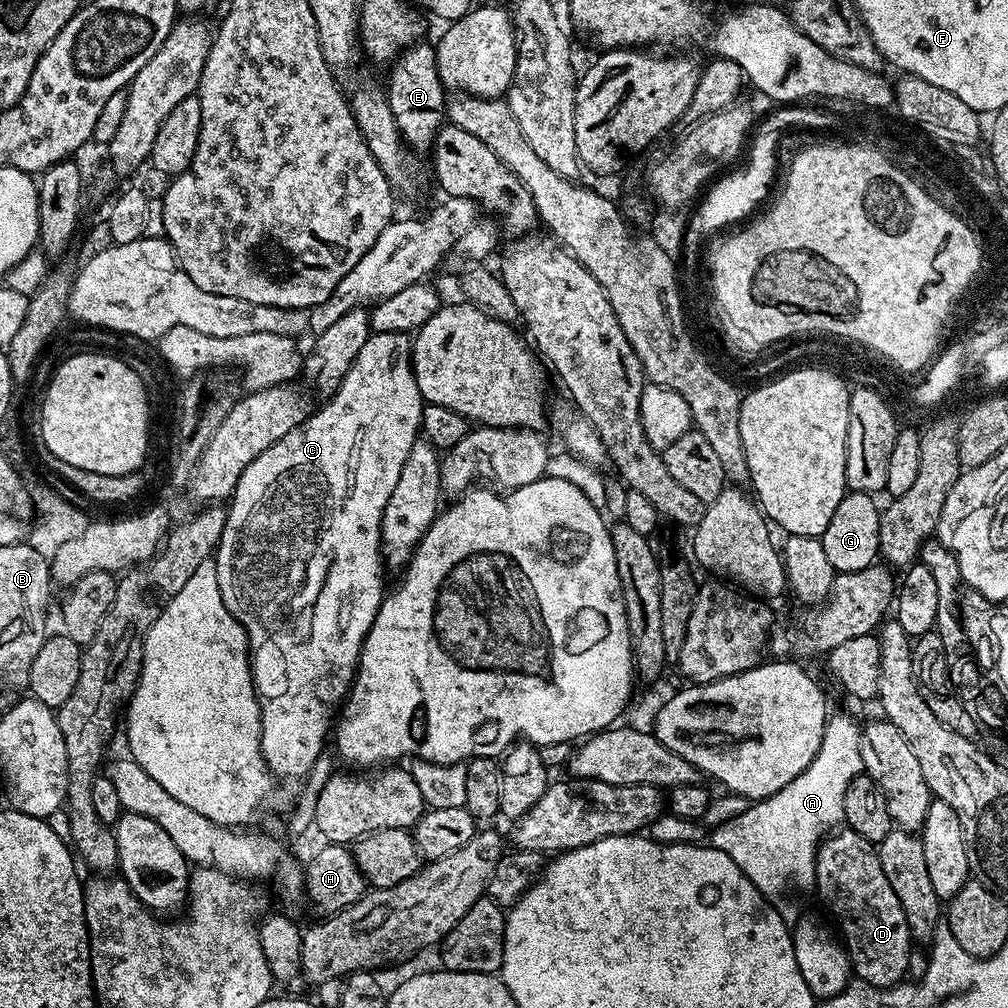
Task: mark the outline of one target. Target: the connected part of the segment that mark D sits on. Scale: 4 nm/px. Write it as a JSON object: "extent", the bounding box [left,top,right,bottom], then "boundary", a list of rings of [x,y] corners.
{"extent":[815,830,914,988],"boundary":[[[840,830],[829,835],[816,851],[815,891],[820,891],[824,904],[832,908],[832,916],[844,935],[842,947],[848,954],[855,979],[865,980],[875,988],[892,988],[908,976],[908,959],[914,950],[914,941],[906,926],[906,914],[902,914],[902,902],[894,894],[886,874],[882,874],[882,862],[877,845],[851,830]]]}

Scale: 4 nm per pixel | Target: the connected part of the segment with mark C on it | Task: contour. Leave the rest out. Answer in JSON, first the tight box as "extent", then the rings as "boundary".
{"extent":[214,332,425,778],"boundary":[[[377,332],[369,335],[366,346],[358,350],[358,358],[354,358],[336,393],[321,404],[324,405],[317,412],[315,409],[314,414],[309,415],[297,428],[290,430],[286,438],[278,438],[278,442],[270,446],[270,450],[262,450],[262,454],[258,454],[258,458],[254,458],[254,462],[246,466],[227,505],[222,538],[214,553],[218,590],[222,594],[222,602],[226,602],[226,610],[234,614],[248,639],[252,684],[256,687],[256,697],[260,703],[260,745],[266,766],[276,778],[304,776],[319,762],[324,739],[327,736],[329,739],[330,729],[348,698],[353,680],[356,679],[356,667],[360,665],[360,651],[364,639],[368,636],[370,626],[380,609],[380,603],[386,595],[384,580],[380,577],[382,514],[386,510],[386,502],[390,502],[390,494],[394,494],[394,486],[398,483],[398,474],[402,474],[406,454],[410,454],[410,446],[414,446],[414,442],[421,435],[420,419],[425,405],[418,390],[416,376],[412,372],[409,337],[403,332]]]}

